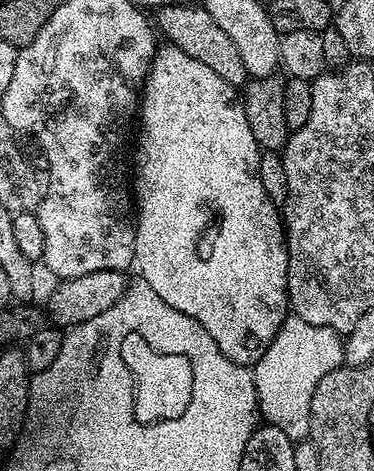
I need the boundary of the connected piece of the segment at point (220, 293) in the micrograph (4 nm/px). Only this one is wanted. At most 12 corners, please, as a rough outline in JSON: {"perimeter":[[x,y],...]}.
{"perimeter":[[157,48],[141,282],[254,365],[288,316],[284,219],[243,100]]}

